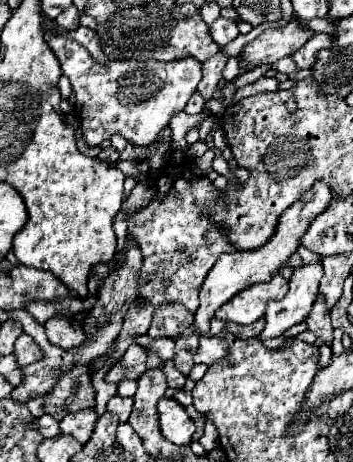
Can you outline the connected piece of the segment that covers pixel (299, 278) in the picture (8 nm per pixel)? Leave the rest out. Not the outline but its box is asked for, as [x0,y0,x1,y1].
[262,262,322,338]

